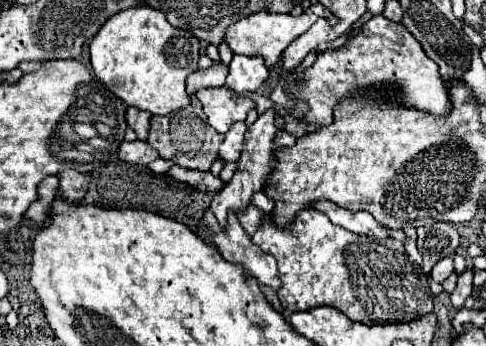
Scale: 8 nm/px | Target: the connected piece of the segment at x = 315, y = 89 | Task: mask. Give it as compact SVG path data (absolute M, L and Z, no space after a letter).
M374 16L362 24L362 28L346 46L320 52L312 66L304 68L292 82L288 82L288 90L296 100L306 100L310 104L310 110L304 114L306 124L328 126L334 120L334 106L344 96L370 84L396 84L400 88L402 100L408 106L430 114L446 114L450 110L448 86L438 74L438 64L426 56L420 42L406 30L404 24L392 22L384 16Z

